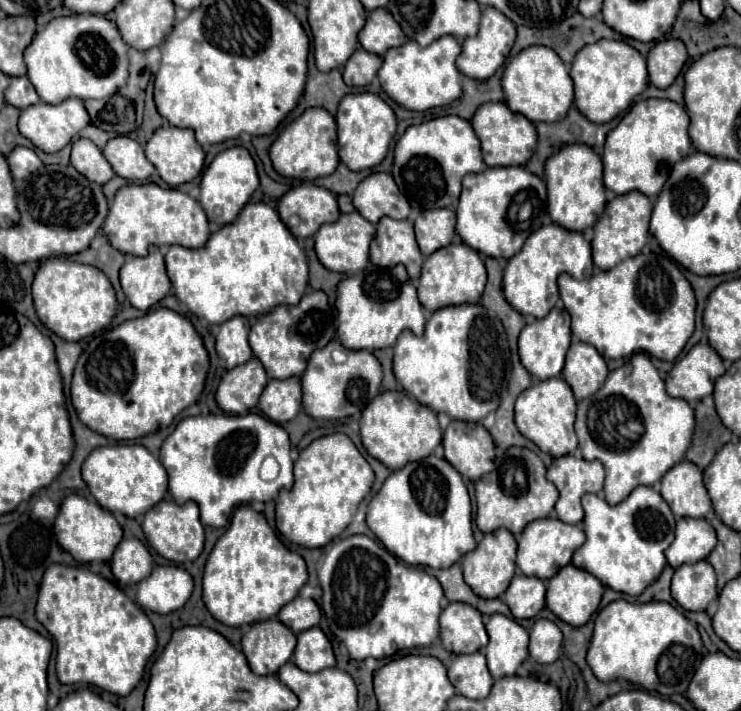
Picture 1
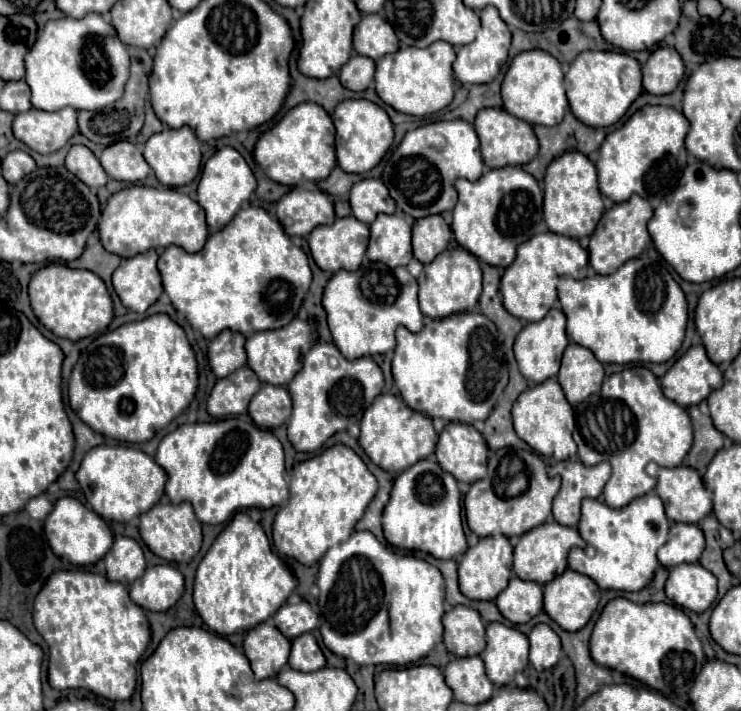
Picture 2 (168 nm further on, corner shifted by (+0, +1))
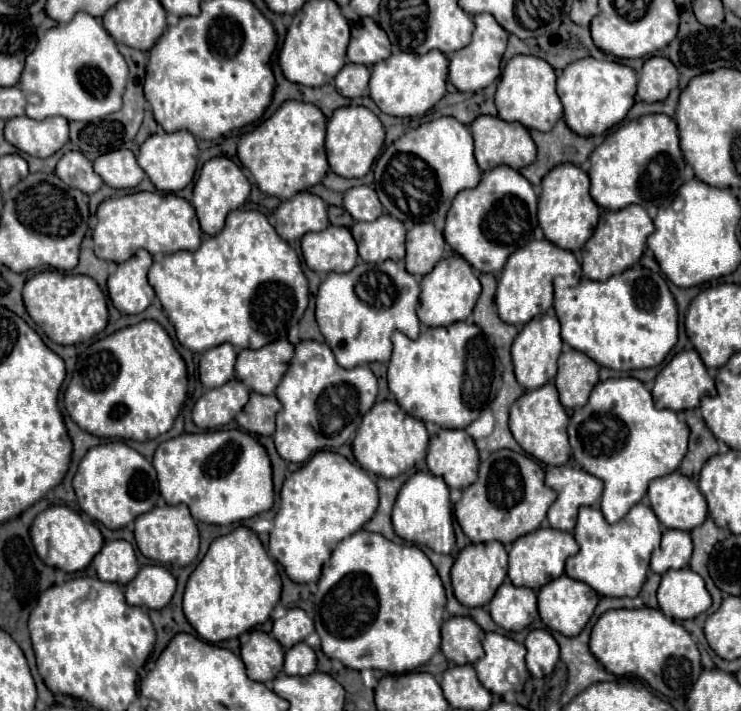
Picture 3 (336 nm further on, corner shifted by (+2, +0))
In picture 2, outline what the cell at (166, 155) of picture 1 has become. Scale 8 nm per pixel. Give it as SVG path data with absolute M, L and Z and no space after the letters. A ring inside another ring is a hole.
M183 126L179 130L173 128L163 128L161 132L153 134L143 148L143 156L147 164L153 168L157 180L165 186L183 186L195 180L201 168L201 148L197 136L191 132L191 128Z

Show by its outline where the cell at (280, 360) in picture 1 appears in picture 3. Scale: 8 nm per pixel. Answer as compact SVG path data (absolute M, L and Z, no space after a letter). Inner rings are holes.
M287 339L273 341L261 349L243 349L237 355L235 375L255 393L271 395L285 375L293 357L293 345Z

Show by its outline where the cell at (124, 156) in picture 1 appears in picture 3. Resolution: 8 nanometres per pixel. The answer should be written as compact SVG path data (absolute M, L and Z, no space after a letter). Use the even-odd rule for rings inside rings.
M129 149L105 153L93 161L95 173L115 189L133 189L145 177L135 155Z

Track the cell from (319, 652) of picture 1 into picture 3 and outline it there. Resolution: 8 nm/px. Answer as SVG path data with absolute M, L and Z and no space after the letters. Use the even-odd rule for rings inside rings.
M297 643L285 651L285 667L287 675L309 675L315 673L317 659L315 651L307 643Z

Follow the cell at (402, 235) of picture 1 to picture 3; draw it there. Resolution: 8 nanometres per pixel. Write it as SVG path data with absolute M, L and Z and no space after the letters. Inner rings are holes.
M381 215L375 221L361 221L351 227L353 239L363 261L381 263L387 259L405 259L405 227L391 215Z

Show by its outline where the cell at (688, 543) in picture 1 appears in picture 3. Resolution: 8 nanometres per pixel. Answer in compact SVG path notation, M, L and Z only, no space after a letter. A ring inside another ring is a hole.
M665 529L661 547L651 555L651 571L663 575L669 569L683 569L689 565L691 553L693 543L689 541L689 533Z

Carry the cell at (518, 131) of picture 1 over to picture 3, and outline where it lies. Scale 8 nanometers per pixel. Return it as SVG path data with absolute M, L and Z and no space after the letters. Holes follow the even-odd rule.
M477 117L471 125L471 135L475 139L475 161L483 171L489 171L497 165L509 165L511 169L523 169L535 161L537 147L529 135L529 131L521 123L507 123L499 117Z

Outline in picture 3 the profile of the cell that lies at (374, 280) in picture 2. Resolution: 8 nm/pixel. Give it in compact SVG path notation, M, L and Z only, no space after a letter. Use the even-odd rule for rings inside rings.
M359 261L349 273L329 273L325 277L325 281L319 285L319 293L317 293L317 307L315 307L315 319L319 325L319 331L325 337L325 343L333 349L333 355L337 359L337 363L343 369L353 369L357 365L363 363L387 363L391 357L391 333L393 331L401 331L405 333L409 339L417 339L419 337L419 319L417 319L417 301L419 301L419 283L417 279L405 271L405 267L401 263L395 261L385 261L381 265L373 265L373 263L365 263Z

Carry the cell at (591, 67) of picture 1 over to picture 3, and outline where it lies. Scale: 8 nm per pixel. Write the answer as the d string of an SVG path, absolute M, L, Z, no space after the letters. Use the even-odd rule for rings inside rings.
M593 57L577 59L557 79L557 95L563 103L563 119L567 127L581 135L601 135L609 127L617 125L625 119L627 111L635 103L635 89L637 89L637 75L631 67L621 65L613 59L597 61Z

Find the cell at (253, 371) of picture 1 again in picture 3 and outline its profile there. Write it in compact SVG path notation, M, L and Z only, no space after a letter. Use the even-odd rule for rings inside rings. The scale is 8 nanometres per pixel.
M233 379L217 389L209 389L193 407L193 423L199 429L219 429L235 419L249 401L249 389Z

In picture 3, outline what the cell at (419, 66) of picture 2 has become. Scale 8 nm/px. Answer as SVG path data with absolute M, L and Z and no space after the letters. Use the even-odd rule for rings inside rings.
M429 51L425 55L415 53L395 53L385 61L379 61L371 69L369 91L375 105L395 117L413 117L429 111L443 95L447 85L447 57L441 51Z

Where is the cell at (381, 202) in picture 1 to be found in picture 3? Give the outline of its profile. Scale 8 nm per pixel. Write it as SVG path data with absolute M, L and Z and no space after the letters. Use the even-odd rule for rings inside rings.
M365 185L351 187L343 197L343 207L351 213L355 221L375 221L383 213L375 189Z

